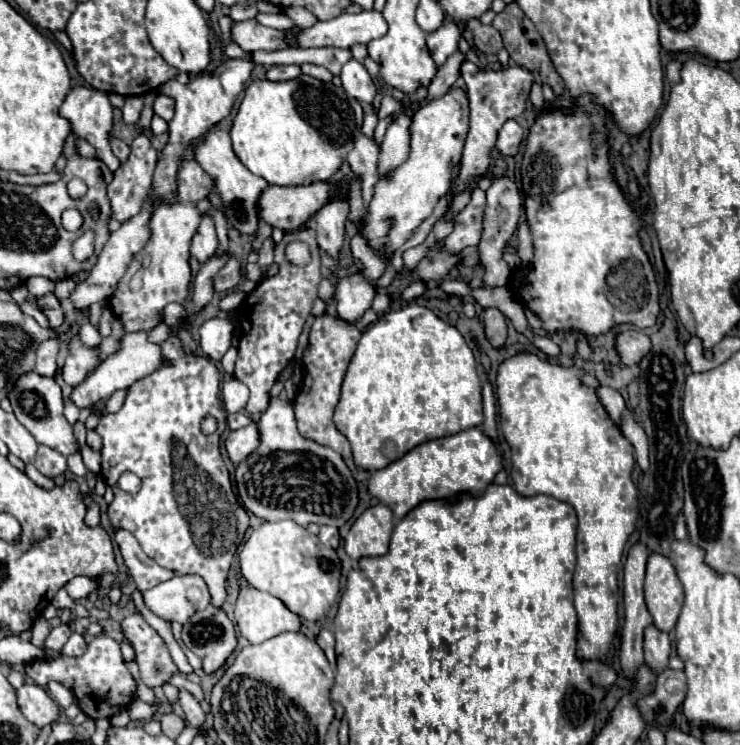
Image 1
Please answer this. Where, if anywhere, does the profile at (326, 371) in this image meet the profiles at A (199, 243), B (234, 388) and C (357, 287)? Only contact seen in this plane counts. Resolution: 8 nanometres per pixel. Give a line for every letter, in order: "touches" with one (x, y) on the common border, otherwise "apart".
A: apart
B: apart
C: touches (345, 321)

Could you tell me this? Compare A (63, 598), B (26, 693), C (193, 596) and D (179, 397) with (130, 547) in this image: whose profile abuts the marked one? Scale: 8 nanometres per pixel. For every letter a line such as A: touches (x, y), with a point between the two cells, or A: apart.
A: apart
B: apart
C: touches (160, 582)
D: touches (143, 549)

